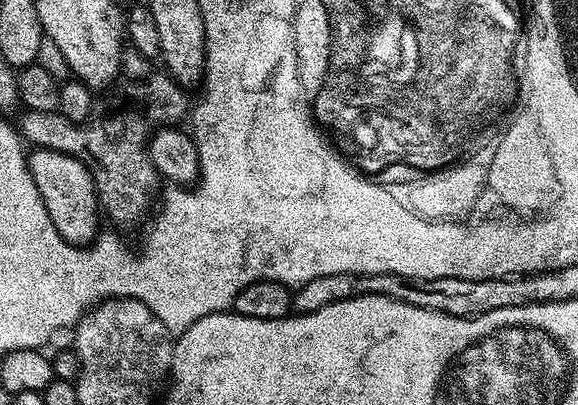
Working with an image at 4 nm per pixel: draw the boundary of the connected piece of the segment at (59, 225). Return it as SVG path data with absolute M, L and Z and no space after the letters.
M35 149L33 153L29 155L28 168L56 232L64 236L68 244L89 246L100 233L100 207L94 177L90 175L88 168L84 168L84 164L80 164L78 158L68 156L64 152Z

